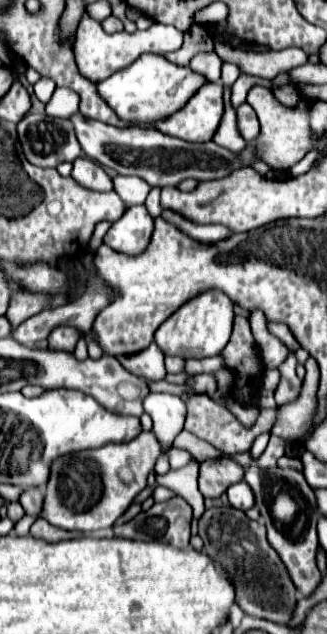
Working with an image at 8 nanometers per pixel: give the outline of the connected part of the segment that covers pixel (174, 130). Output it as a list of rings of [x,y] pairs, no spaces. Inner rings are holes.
[[[207,83],[189,99],[185,109],[159,123],[159,131],[195,143],[211,141],[223,111],[223,87],[219,83]]]

